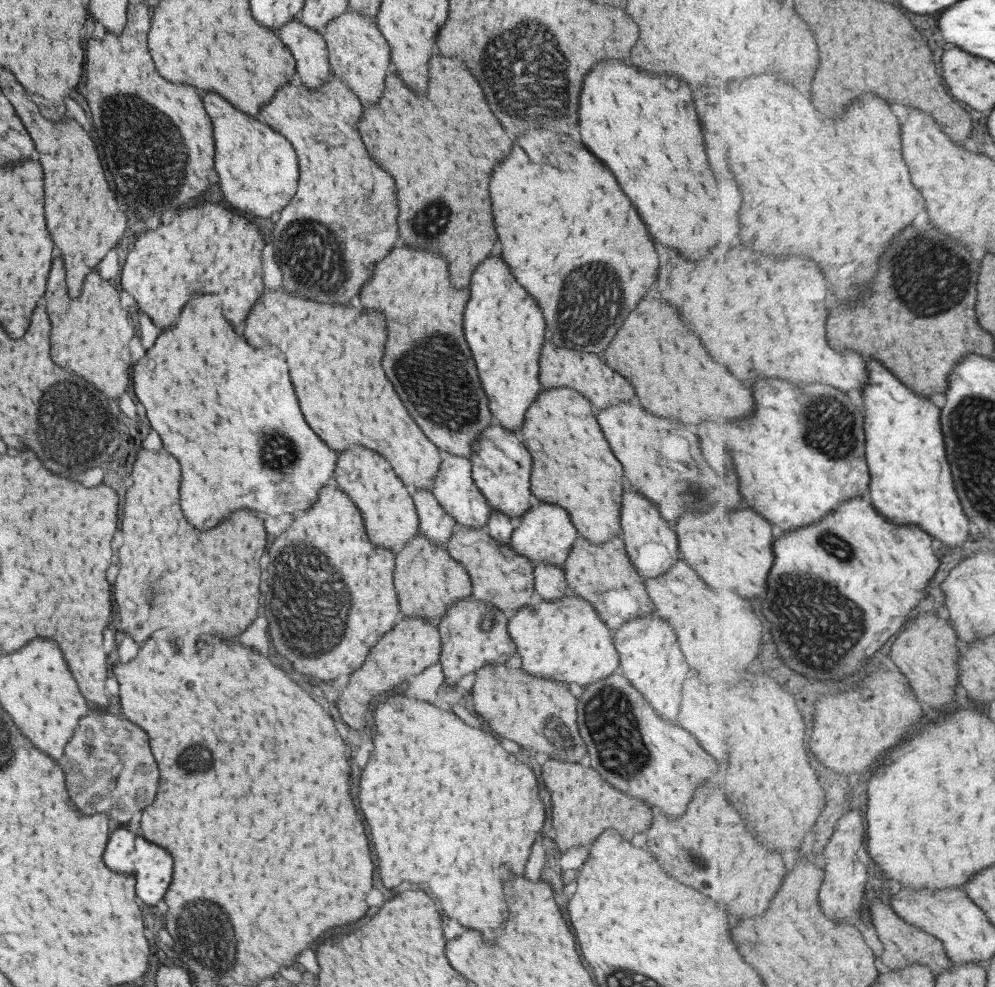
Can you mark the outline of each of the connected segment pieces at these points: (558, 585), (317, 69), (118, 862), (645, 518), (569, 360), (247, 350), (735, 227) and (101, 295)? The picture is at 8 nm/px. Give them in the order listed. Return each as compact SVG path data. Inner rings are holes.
M537 562L534 568L533 581L537 598L557 600L557 598L562 598L570 593L562 568L556 568L554 564L547 562Z
M298 16L279 30L282 42L296 58L296 70L302 78L302 84L312 90L320 88L332 75L329 52L322 33L302 24Z
M120 826L110 836L108 848L104 852L104 862L112 872L124 872L124 874L136 876L138 898L142 898L148 906L158 904L164 898L164 894L168 892L168 886L172 882L172 858L170 858L170 854L164 848L146 842L140 833L130 832L130 829L125 826Z
M624 492L622 500L622 536L626 542L628 556L642 578L654 578L670 570L670 566L678 560L676 534L662 520L660 512L652 502L648 502L638 492Z
M548 334L548 340L546 340L546 344L542 348L542 356L540 356L540 382L544 388L558 388L558 386L566 384L568 388L582 392L582 396L588 398L592 408L596 410L594 414L598 414L598 410L602 410L602 408L608 408L610 404L620 404L622 400L630 400L634 396L630 382L626 382L620 374L616 374L606 364L602 364L596 354L558 348L550 342L550 334Z
M214 294L192 298L186 304L176 328L164 330L156 344L134 366L132 382L166 452L180 462L180 506L186 520L198 530L216 528L218 522L240 508L266 516L308 510L336 470L336 452L320 442L300 412L282 354L272 346L256 350L232 332L232 326L220 312L220 300ZM276 444L286 444L278 456Z
M608 60L608 62L600 62L598 66L594 66L594 70L586 76L584 80L584 88L582 88L582 94L580 94L580 110L578 110L578 116L580 116L580 138L582 142L586 144L586 148L590 148L590 152L594 152L594 156L598 156L610 170L612 174L616 176L618 184L622 184L626 196L630 198L630 202L636 206L638 214L642 216L642 220L646 222L648 226L648 232L652 236L654 242L658 244L664 244L668 248L674 248L678 250L680 254L684 254L688 260L700 260L708 254L710 248L732 248L736 236L742 232L742 222L740 222L740 210L742 210L742 204L744 204L744 194L740 190L740 184L738 180L734 178L734 174L730 172L730 166L720 166L718 162L710 162L706 160L710 156L710 152L706 152L706 146L704 146L704 138L702 138L702 128L700 128L700 122L698 122L698 116L696 116L696 108L694 108L694 102L692 102L692 96L690 96L690 88L686 82L680 82L678 78L672 76L672 86L666 86L668 84L668 76L650 76L650 74L642 74L638 72L636 68L628 68L616 60Z
M56 258L44 298L48 304L48 316L52 320L52 360L92 382L104 396L120 398L130 384L132 360L128 344L134 338L134 328L128 320L128 310L120 304L118 292L106 280L102 280L98 272L92 272L86 276L82 294L72 300L64 288L62 258Z

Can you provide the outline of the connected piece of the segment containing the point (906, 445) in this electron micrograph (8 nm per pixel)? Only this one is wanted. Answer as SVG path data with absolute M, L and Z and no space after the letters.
M874 362L872 380L866 388L866 404L870 410L868 416L868 458L873 475L870 499L877 508L882 508L894 524L918 524L932 536L950 547L962 547L970 538L970 518L962 506L960 494L954 484L954 472L946 454L946 440L942 432L942 410L928 398L918 396L912 388L908 388L900 378L896 378L886 366Z

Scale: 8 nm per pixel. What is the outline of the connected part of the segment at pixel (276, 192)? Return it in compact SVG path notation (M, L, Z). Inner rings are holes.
M206 94L202 100L214 124L216 172L224 200L232 208L258 218L270 218L274 212L288 206L298 186L298 160L290 142L270 130L270 126L238 112L218 94Z

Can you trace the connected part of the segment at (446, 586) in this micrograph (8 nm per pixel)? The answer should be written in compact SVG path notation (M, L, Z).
M425 536L412 538L398 554L396 554L396 570L394 584L398 592L400 611L404 616L422 616L428 622L442 620L446 611L462 598L472 596L472 585L468 571L449 552L434 546Z

